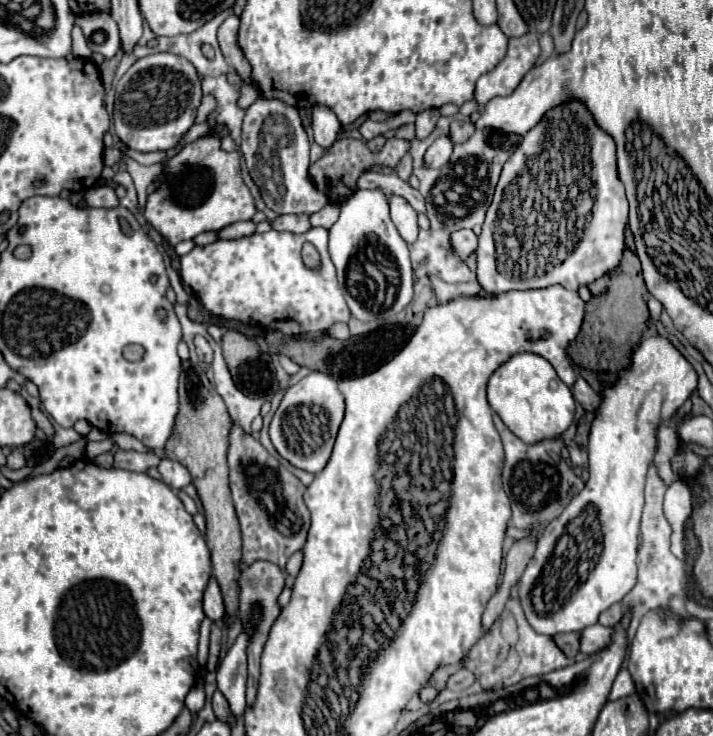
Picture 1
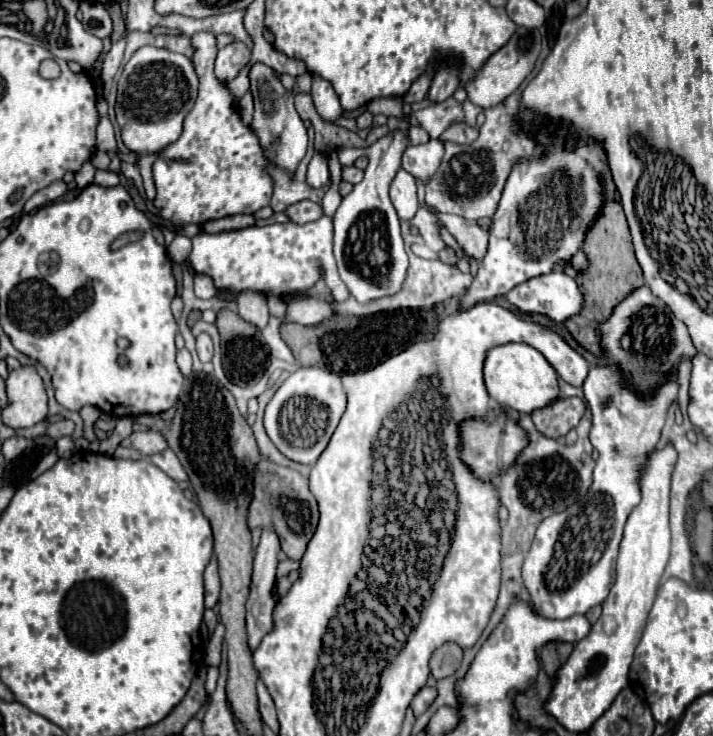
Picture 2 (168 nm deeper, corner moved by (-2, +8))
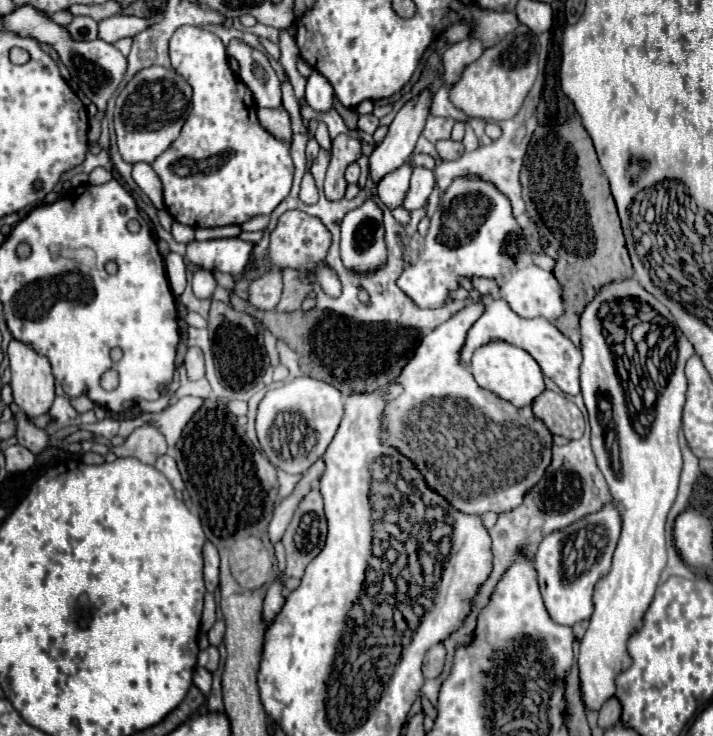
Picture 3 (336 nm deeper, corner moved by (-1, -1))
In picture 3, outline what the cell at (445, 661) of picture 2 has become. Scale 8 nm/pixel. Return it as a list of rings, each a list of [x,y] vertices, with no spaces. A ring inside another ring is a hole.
[[[436,644],[428,650],[426,658],[424,658],[424,676],[426,678],[438,678],[444,670],[444,662],[446,662],[446,648],[444,644]]]

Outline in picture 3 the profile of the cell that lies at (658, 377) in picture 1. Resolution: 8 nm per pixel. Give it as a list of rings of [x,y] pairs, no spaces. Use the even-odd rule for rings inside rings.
[[[614,500],[606,502],[602,510],[580,518],[578,522],[548,534],[534,556],[534,568],[538,574],[540,592],[550,618],[562,626],[574,626],[586,620],[594,612],[594,586],[610,572],[612,554],[620,538],[622,518]]]

